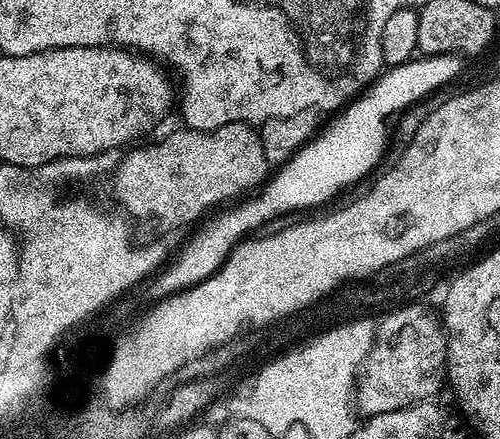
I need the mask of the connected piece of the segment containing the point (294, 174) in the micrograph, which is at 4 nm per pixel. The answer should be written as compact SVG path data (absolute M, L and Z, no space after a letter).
M449 54L415 57L412 61L405 61L384 70L368 89L340 110L330 124L328 122L313 140L308 141L286 165L280 166L264 182L260 192L253 195L258 197L250 196L245 199L250 201L242 200L237 203L242 205L234 204L229 207L234 209L226 208L221 211L226 213L218 212L214 221L206 220L206 225L186 243L185 250L174 259L173 266L170 269L162 268L152 278L154 298L160 299L170 293L179 293L182 289L190 289L191 286L208 279L229 258L229 252L257 231L252 229L259 228L264 221L269 221L280 213L289 213L292 209L321 205L340 189L353 184L369 171L371 173L384 157L388 144L388 123L411 105L444 88L445 84L464 71L465 65L466 60L460 54Z

